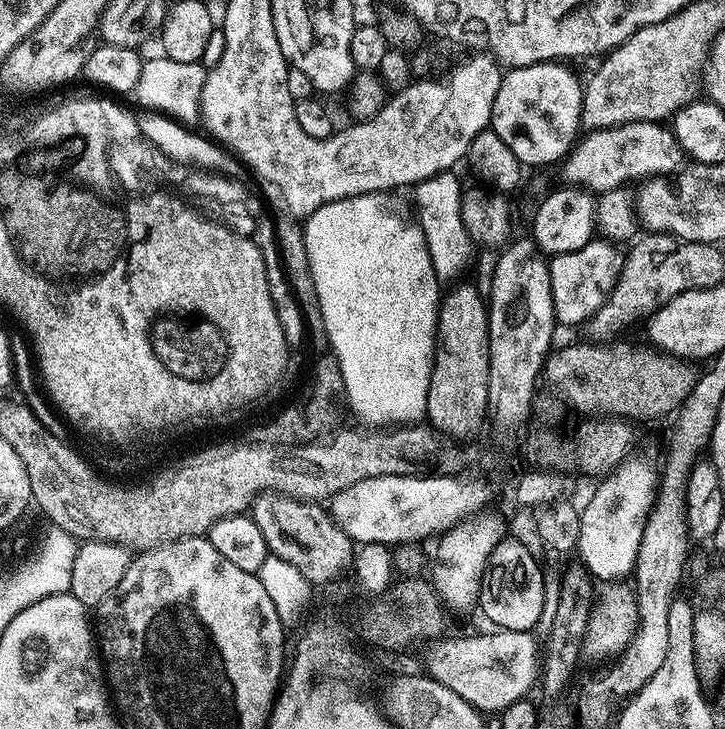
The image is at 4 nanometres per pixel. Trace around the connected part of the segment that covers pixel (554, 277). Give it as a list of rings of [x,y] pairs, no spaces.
[[[594,238],[586,246],[573,252],[553,255],[550,260],[550,284],[554,298],[556,319],[561,325],[580,324],[595,317],[612,293],[612,286],[620,280],[625,253],[619,252],[607,239]]]

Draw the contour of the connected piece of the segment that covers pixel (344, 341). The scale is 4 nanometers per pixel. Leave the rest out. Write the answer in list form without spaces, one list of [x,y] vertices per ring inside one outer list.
[[[366,192],[361,196],[347,196],[345,200],[323,204],[313,216],[303,221],[302,227],[306,254],[309,255],[310,270],[313,272],[314,289],[317,290],[320,303],[319,319],[324,320],[324,332],[332,343],[331,355],[340,363],[347,403],[352,403],[353,410],[364,419],[361,421],[369,425],[405,426],[423,421],[428,410],[428,387],[432,377],[432,362],[436,359],[436,315],[440,313],[442,284],[431,264],[430,251],[427,250],[426,238],[423,237],[420,225],[415,219],[407,220],[400,216],[390,197],[383,192]]]

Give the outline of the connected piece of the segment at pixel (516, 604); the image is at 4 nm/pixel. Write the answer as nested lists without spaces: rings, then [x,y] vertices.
[[[518,538],[501,539],[499,544],[493,547],[492,554],[486,558],[487,564],[480,579],[480,594],[478,606],[485,616],[502,630],[531,631],[534,624],[539,620],[544,610],[544,576],[532,556],[533,551],[524,546]]]

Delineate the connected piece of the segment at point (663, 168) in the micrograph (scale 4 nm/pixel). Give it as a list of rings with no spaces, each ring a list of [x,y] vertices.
[[[638,121],[587,133],[569,153],[564,166],[565,180],[569,185],[590,189],[599,194],[623,187],[630,180],[646,180],[672,176],[680,172],[686,162],[686,153],[663,123]]]

